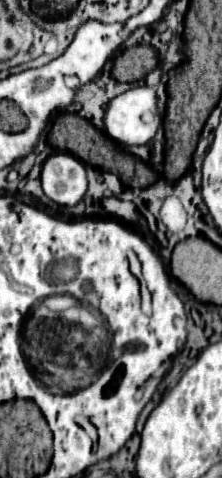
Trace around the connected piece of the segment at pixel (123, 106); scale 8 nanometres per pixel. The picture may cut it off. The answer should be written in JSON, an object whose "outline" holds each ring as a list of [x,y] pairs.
{"outline":[[[138,86],[138,88],[130,88],[124,94],[118,94],[116,98],[112,98],[106,106],[104,112],[104,128],[106,134],[122,144],[122,146],[134,146],[134,144],[148,144],[156,130],[160,126],[160,116],[156,112],[156,90],[148,88],[148,86]]]}

